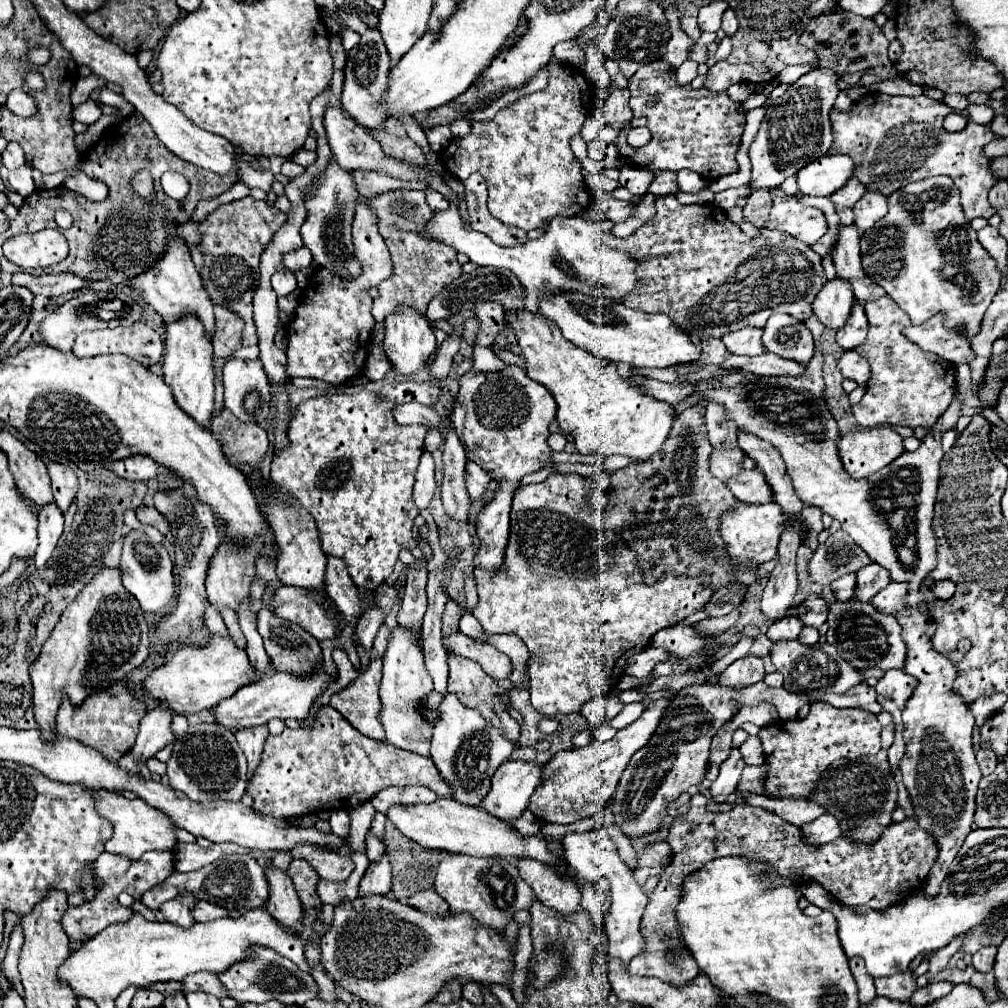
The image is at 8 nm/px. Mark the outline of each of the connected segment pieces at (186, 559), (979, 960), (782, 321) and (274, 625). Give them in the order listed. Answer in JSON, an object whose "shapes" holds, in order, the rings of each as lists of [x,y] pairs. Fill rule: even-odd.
{"shapes":[[[[171,489],[153,495],[155,509],[169,521],[173,545],[175,545],[175,575],[177,575],[177,607],[173,607],[161,623],[157,623],[157,637],[163,643],[181,643],[181,645],[205,645],[209,631],[203,625],[205,613],[205,587],[203,575],[207,571],[207,559],[211,551],[219,545],[219,535],[215,531],[215,515],[209,505],[199,499],[189,499],[181,489]]],[[[987,945],[987,947],[981,947],[975,955],[973,955],[973,961],[971,965],[981,971],[981,973],[987,973],[993,969],[993,963],[995,963],[995,953],[997,953],[997,947],[995,945]]],[[[783,313],[769,317],[763,329],[763,345],[767,351],[801,365],[807,365],[813,357],[813,339],[805,323]]],[[[265,589],[263,607],[259,611],[259,633],[265,641],[265,651],[277,671],[307,671],[307,667],[311,667],[311,663],[315,663],[315,659],[321,659],[321,647],[317,643],[317,639],[311,633],[307,633],[303,627],[275,615],[275,611],[271,609],[273,593],[275,593],[273,589]]]]}

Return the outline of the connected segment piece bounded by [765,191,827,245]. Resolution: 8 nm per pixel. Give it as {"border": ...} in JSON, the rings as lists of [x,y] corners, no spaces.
{"border":[[[777,191],[773,195],[773,207],[765,227],[789,233],[799,241],[813,245],[825,235],[827,221],[819,209],[801,205],[797,195],[785,195],[783,191]]]}

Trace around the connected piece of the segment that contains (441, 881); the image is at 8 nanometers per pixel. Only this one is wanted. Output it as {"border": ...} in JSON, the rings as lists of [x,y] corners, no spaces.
{"border":[[[449,853],[437,867],[435,891],[449,903],[451,913],[469,911],[479,923],[503,931],[517,909],[529,909],[533,903],[531,887],[521,879],[515,865],[497,857],[473,857]]]}

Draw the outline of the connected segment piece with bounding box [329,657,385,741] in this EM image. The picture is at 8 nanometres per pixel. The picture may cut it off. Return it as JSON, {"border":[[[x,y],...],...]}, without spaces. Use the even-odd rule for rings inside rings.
{"border":[[[377,657],[355,681],[351,681],[345,689],[333,693],[329,705],[335,707],[363,735],[383,741],[385,733],[379,721],[381,713],[379,683],[381,683],[381,659]]]}

